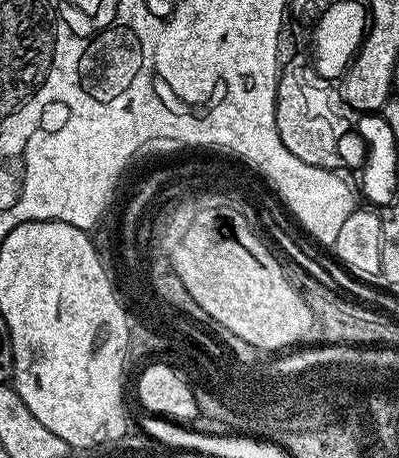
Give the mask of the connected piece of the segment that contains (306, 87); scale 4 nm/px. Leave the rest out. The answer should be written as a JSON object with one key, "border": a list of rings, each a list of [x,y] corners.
{"border":[[[300,66],[280,72],[276,93],[276,131],[280,141],[308,168],[332,169],[339,166],[339,143],[345,133],[345,123],[333,109],[332,92],[313,85],[301,73]]]}

